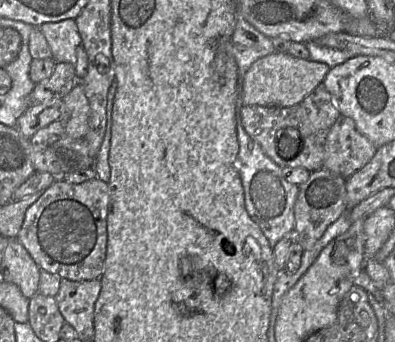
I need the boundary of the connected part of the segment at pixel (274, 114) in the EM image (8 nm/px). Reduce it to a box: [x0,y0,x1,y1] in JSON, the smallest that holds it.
[240,84,340,172]

